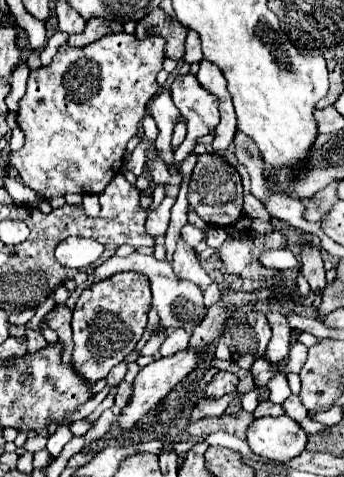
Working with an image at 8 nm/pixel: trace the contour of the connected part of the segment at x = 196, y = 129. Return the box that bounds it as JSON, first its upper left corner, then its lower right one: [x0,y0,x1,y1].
[172,74,220,164]

